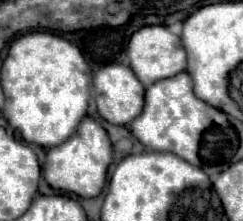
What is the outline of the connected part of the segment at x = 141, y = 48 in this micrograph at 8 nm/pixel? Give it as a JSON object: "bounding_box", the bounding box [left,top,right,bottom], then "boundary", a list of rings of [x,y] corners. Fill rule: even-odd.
{"bounding_box":[128,25,186,87],"boundary":[[[144,25],[144,27],[140,27],[128,41],[128,59],[130,59],[132,71],[136,73],[136,77],[140,79],[140,83],[144,87],[152,85],[160,79],[174,77],[176,73],[186,69],[186,53],[184,53],[182,41],[166,25]]]}

